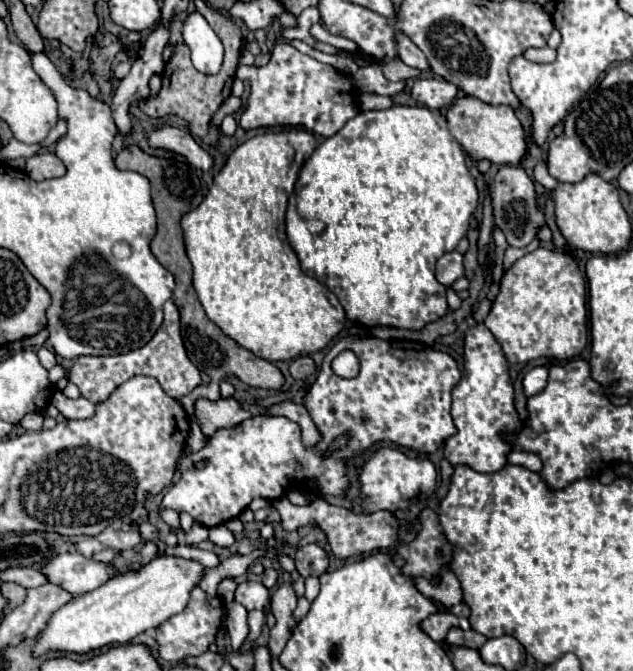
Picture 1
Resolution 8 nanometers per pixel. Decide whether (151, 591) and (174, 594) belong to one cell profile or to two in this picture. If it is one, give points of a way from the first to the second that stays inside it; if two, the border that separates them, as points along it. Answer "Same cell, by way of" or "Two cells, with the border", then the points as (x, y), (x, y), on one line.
Same cell, by way of (163, 594)

